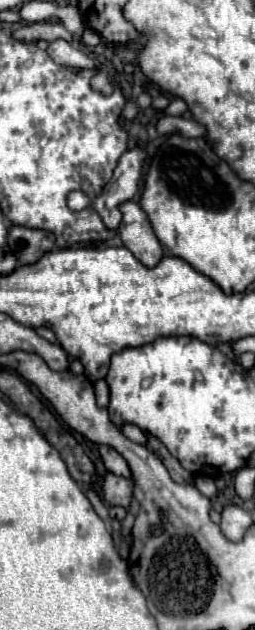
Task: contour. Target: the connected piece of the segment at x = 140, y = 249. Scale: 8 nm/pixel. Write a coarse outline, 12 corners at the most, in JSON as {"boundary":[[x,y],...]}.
{"boundary":[[134,201],[120,205],[122,243],[158,265],[166,253],[146,213]]}

